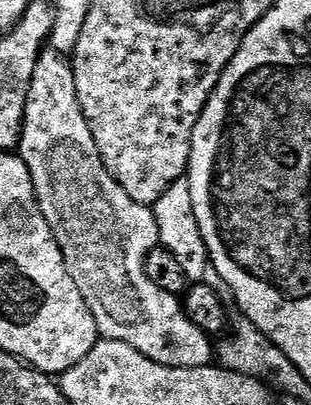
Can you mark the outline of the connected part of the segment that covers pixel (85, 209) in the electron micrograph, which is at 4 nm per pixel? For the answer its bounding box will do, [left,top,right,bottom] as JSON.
[18,48,214,368]

